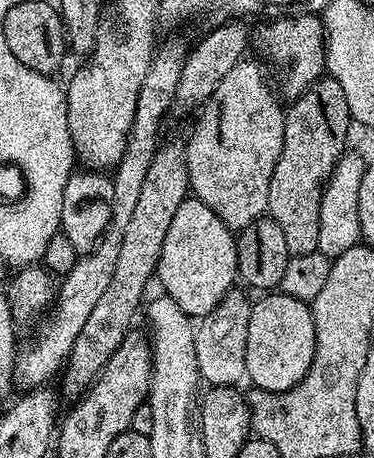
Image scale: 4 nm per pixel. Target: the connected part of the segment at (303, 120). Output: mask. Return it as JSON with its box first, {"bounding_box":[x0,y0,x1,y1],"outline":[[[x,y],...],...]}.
{"bounding_box":[267,76,353,257],"outline":[[[321,76],[287,107],[284,115],[284,139],[274,176],[270,176],[270,200],[267,217],[282,228],[286,248],[291,257],[306,256],[320,249],[318,224],[322,192],[336,161],[346,152],[348,126],[353,125],[346,95],[338,80]]]}

